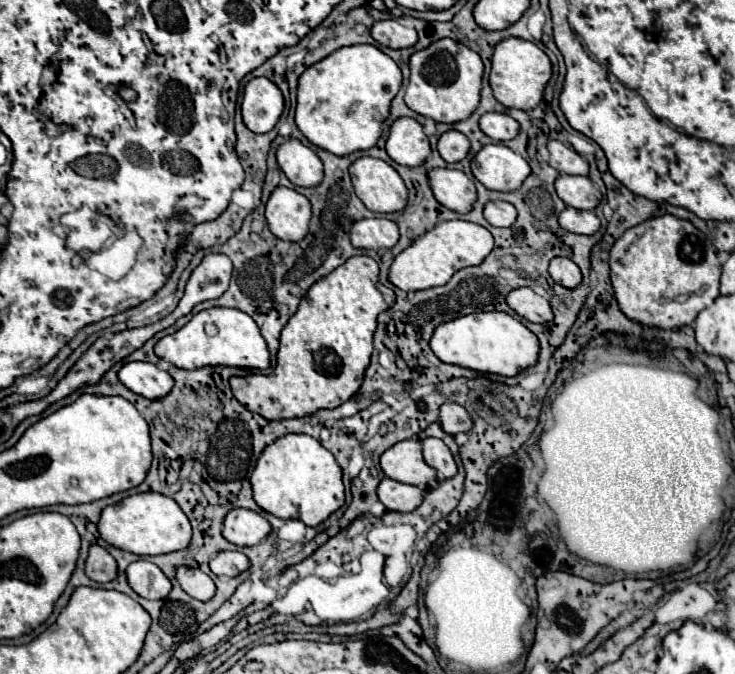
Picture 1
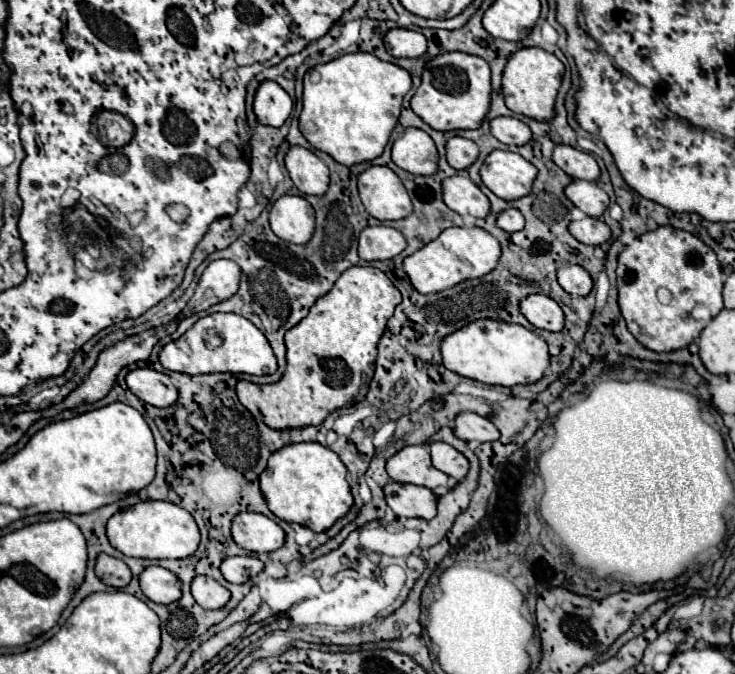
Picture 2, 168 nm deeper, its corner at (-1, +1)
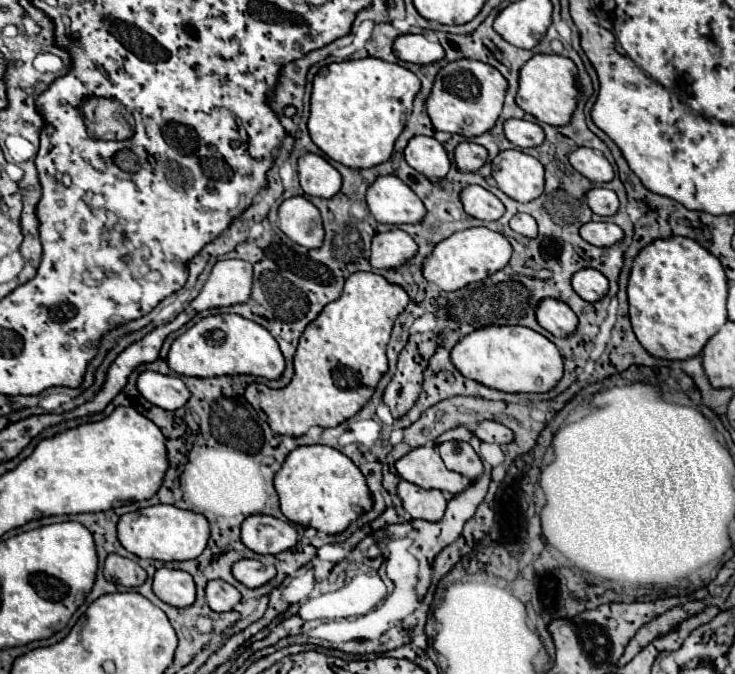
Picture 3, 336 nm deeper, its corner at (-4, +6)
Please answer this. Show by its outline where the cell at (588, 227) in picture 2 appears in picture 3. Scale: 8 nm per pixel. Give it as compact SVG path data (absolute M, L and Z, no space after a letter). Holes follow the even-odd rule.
M589 222L581 228L581 238L593 246L613 246L623 240L623 230L611 222Z

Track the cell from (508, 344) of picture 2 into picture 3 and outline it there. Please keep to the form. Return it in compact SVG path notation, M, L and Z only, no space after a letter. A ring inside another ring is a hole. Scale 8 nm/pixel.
M487 326L475 330L457 342L451 350L451 360L465 378L509 394L543 394L553 390L563 376L563 358L557 346L525 326Z

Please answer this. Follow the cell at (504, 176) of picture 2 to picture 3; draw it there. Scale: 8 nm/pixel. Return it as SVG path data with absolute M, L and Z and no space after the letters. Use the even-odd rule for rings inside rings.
M521 150L499 152L493 160L493 178L499 190L517 202L531 202L545 188L543 164Z

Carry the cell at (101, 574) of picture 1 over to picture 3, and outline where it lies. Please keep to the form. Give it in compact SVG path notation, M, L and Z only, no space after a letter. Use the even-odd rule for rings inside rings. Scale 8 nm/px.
M109 554L105 560L105 568L103 574L109 582L121 584L121 586L141 586L147 580L147 572L133 560L117 556L117 554Z

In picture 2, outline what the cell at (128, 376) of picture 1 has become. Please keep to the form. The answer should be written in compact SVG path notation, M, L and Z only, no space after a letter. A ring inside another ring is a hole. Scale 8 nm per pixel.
M150 367L132 369L126 375L126 383L130 391L148 405L154 407L170 407L178 399L178 389L166 373L158 373Z

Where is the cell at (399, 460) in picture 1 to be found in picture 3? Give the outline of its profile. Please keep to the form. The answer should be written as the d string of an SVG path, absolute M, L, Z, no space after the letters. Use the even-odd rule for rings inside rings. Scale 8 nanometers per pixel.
M415 448L407 456L403 456L395 464L395 468L403 480L421 488L435 488L453 496L467 488L465 478L457 472L447 470L435 448Z

